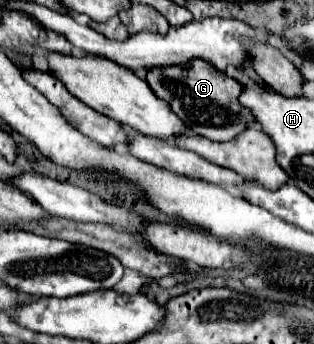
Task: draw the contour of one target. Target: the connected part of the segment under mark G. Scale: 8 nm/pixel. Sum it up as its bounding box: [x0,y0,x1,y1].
[144,60,254,142]

